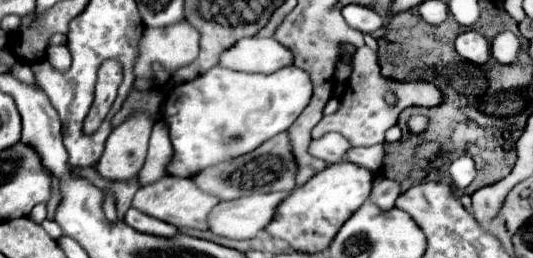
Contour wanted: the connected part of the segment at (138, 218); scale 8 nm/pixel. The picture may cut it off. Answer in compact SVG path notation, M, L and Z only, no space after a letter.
M130 207L124 215L124 223L128 223L132 229L136 229L138 233L146 233L146 235L158 235L158 237L174 237L178 233L176 227L172 227L170 223L158 221L154 217L144 215L142 211Z

